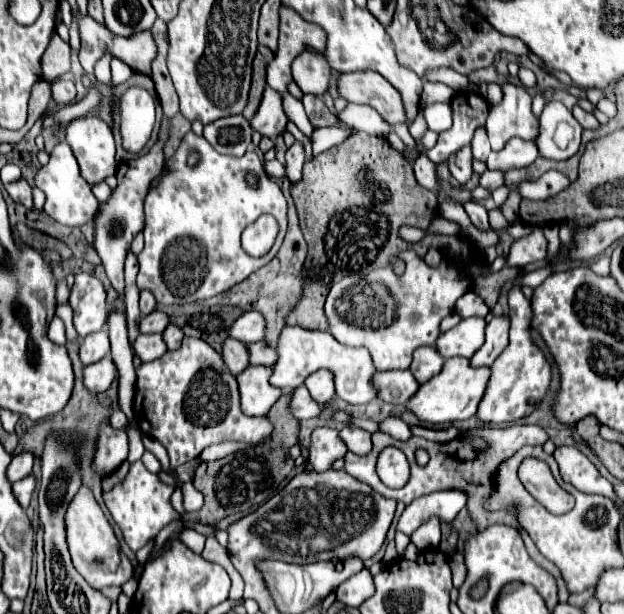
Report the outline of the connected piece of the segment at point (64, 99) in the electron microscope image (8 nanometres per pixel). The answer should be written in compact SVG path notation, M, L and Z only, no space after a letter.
M56 79L52 83L52 99L60 105L66 105L66 103L72 103L76 97L76 89L74 89L74 83L68 81L68 79Z

